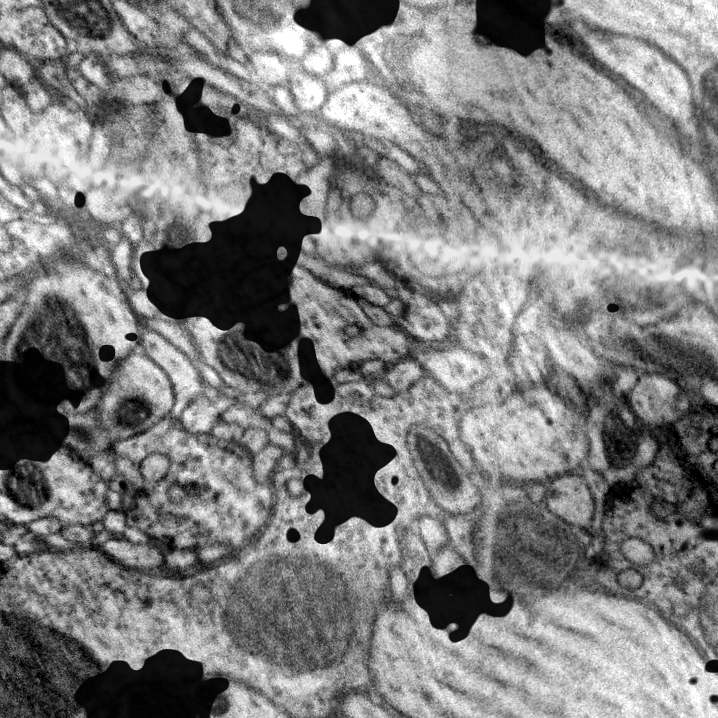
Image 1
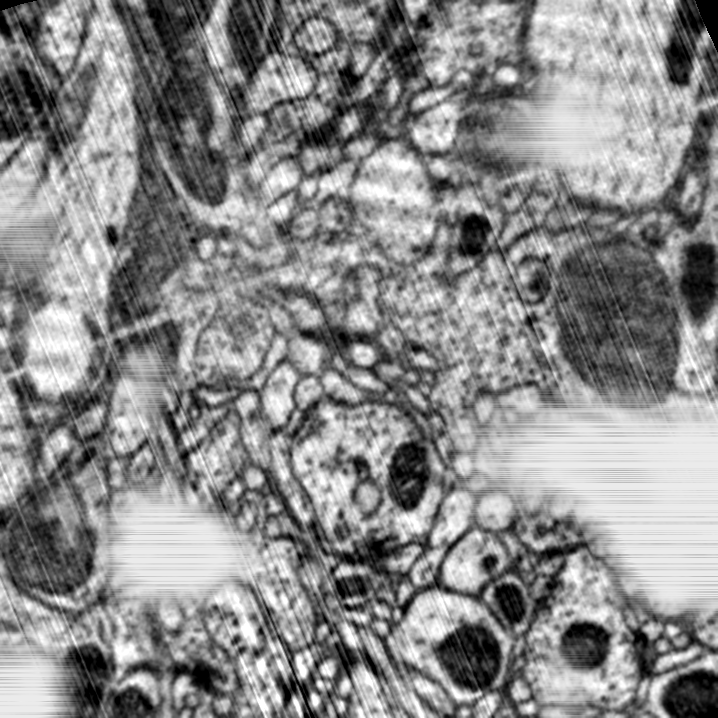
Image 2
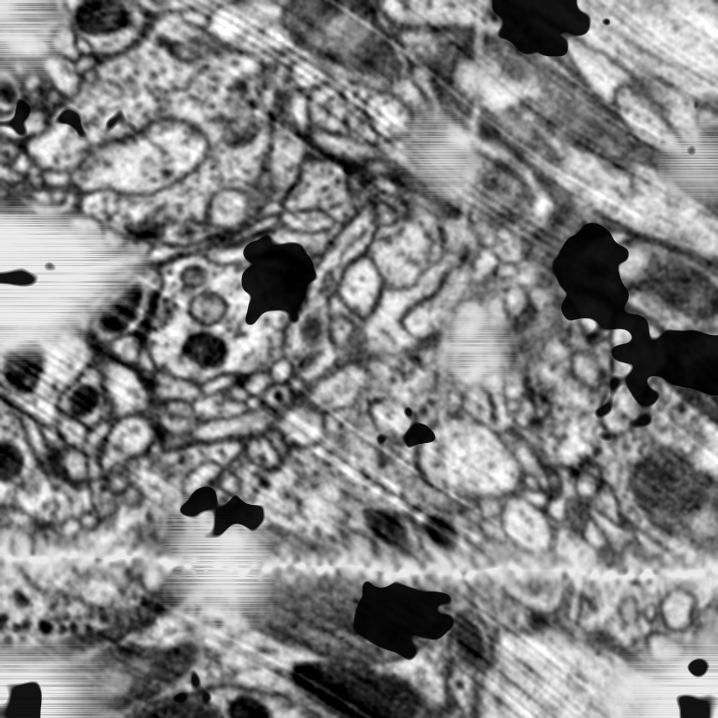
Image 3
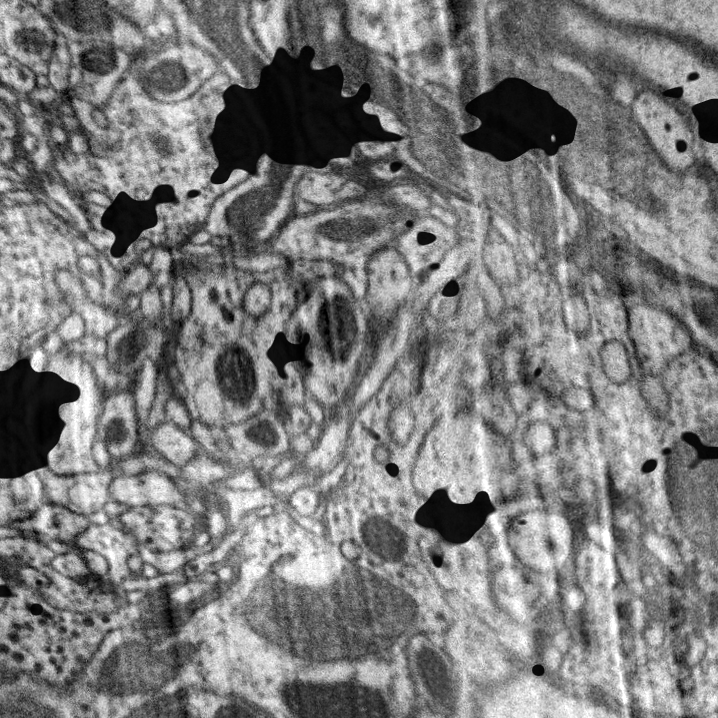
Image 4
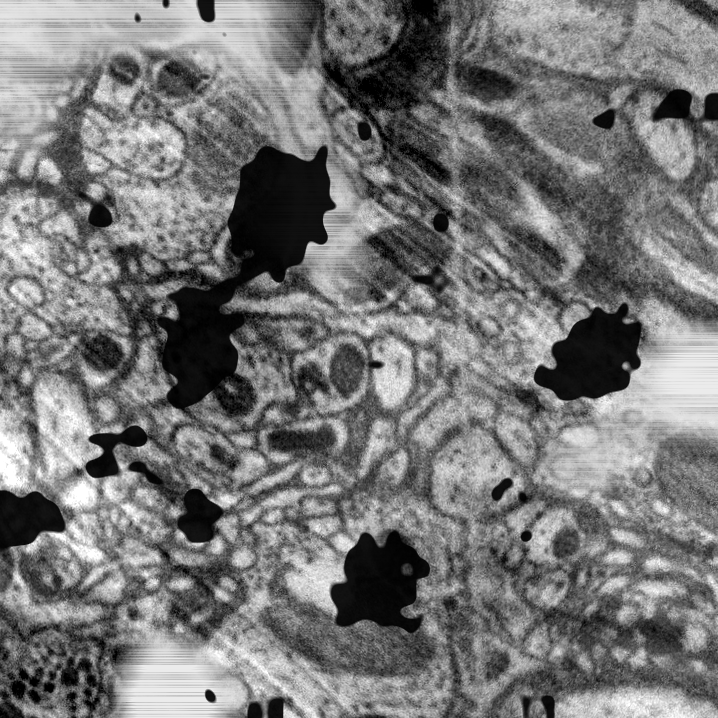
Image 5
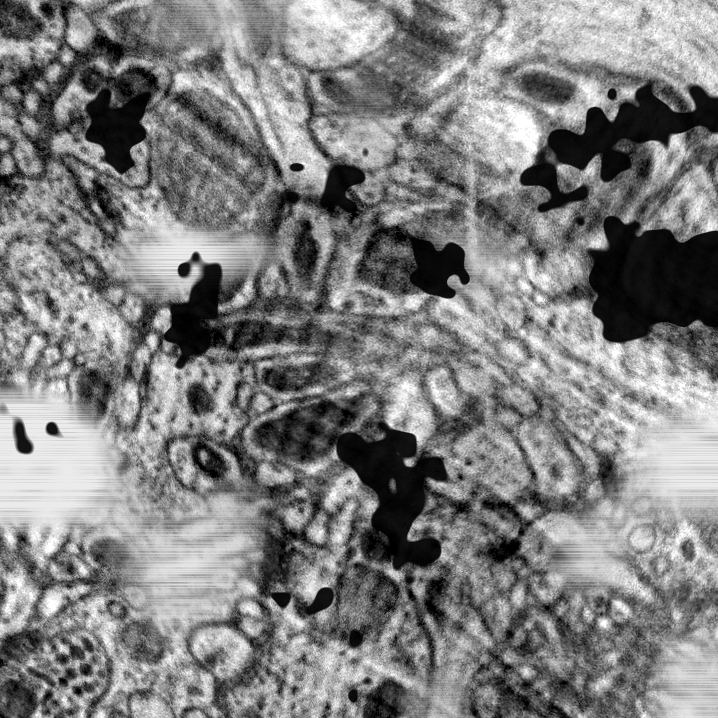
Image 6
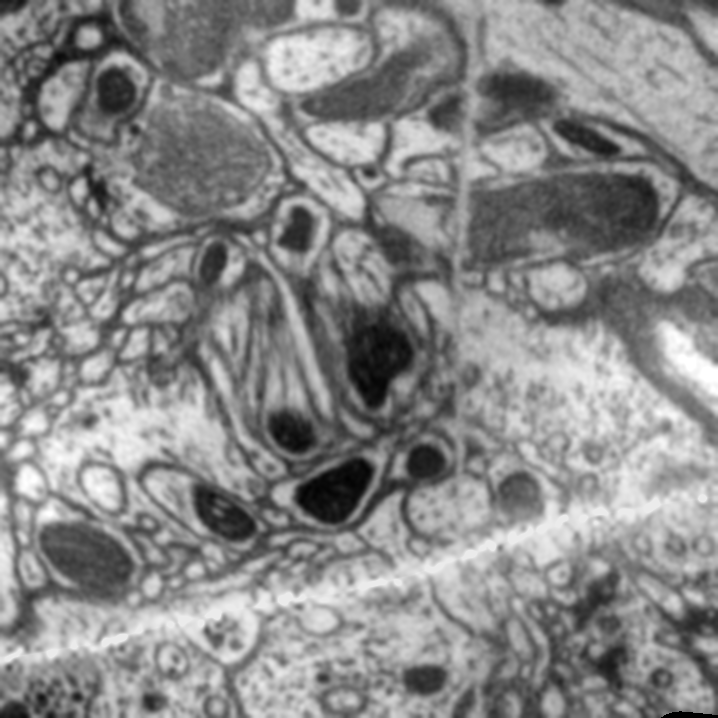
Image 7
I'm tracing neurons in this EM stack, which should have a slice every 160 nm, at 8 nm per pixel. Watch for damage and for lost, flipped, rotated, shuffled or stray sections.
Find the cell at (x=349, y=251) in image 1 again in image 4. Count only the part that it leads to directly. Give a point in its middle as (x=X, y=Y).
(x=388, y=285)

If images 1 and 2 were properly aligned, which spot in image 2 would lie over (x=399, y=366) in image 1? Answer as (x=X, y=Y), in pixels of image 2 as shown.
(x=368, y=338)

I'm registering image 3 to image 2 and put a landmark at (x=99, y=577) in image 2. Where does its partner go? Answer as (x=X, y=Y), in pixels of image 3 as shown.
(x=274, y=34)

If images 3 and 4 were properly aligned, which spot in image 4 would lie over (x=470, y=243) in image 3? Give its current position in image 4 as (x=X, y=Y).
(x=488, y=224)

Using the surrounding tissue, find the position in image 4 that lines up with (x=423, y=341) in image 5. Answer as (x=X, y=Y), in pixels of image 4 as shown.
(x=426, y=310)

